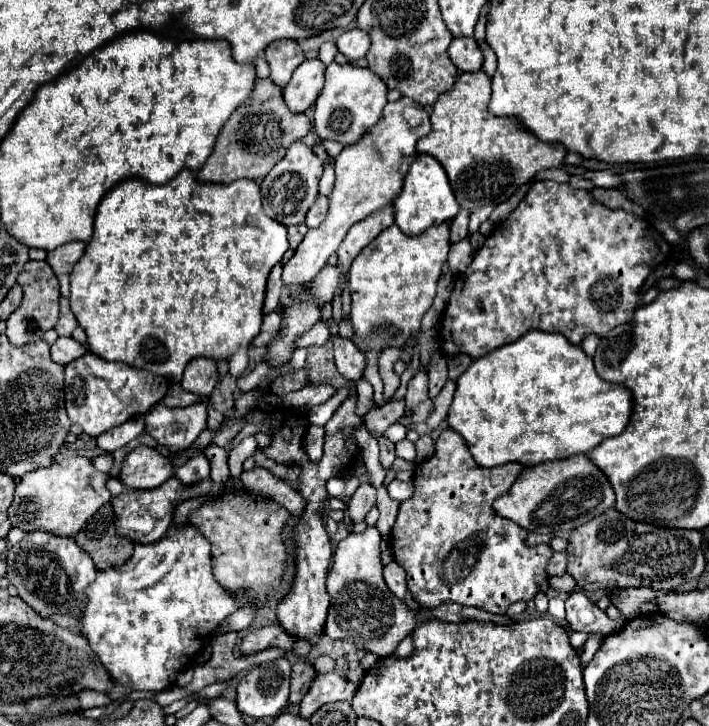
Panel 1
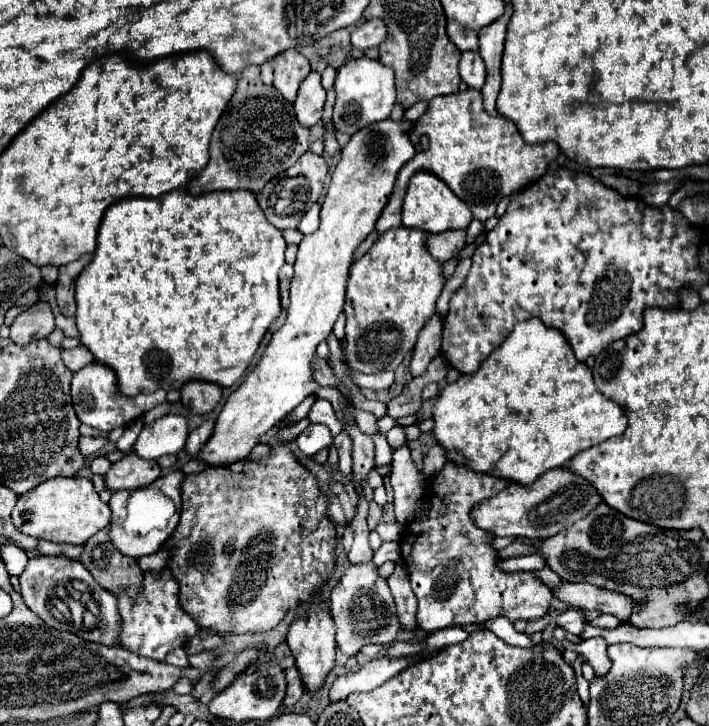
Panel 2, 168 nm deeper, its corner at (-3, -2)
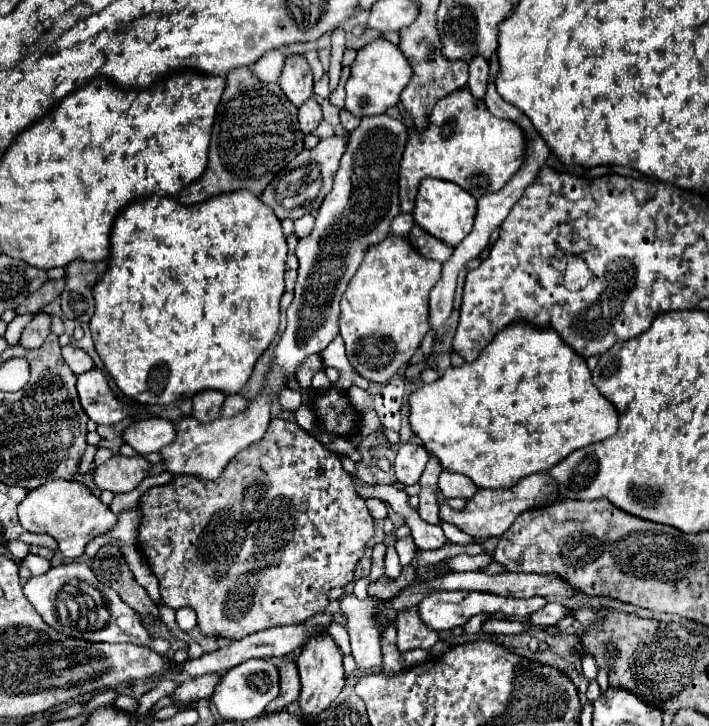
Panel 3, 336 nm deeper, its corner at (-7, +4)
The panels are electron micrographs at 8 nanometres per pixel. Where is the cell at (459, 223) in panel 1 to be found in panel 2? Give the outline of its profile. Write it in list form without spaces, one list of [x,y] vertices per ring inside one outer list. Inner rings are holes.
[[[444,231],[440,235],[428,235],[426,249],[440,263],[458,255],[466,245],[466,231]]]

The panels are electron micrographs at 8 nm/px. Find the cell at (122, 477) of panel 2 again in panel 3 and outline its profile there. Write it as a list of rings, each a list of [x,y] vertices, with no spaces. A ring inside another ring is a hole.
[[[114,455],[110,461],[96,467],[94,483],[100,489],[108,489],[112,493],[126,493],[136,489],[140,481],[148,477],[150,469],[152,463],[146,461],[142,455],[134,455],[134,457]]]

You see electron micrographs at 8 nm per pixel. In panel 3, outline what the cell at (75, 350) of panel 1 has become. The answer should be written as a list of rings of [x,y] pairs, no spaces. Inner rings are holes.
[[[72,345],[62,347],[62,357],[64,357],[64,361],[68,363],[68,367],[70,367],[76,375],[80,375],[80,373],[84,373],[84,371],[90,371],[90,369],[94,367],[92,357],[90,357],[86,351],[82,351],[82,349],[78,349],[78,347],[72,347]]]

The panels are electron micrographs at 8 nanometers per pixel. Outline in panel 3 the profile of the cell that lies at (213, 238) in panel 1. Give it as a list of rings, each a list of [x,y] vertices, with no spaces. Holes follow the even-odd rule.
[[[246,189],[216,195],[216,197],[206,199],[204,203],[196,203],[196,205],[182,205],[174,197],[160,197],[160,195],[150,195],[150,197],[144,197],[144,199],[138,199],[134,203],[126,205],[118,213],[118,217],[112,225],[108,267],[106,267],[104,275],[100,275],[100,281],[96,281],[96,287],[92,289],[94,301],[96,301],[96,311],[90,321],[90,331],[92,331],[96,353],[100,355],[104,367],[112,375],[118,389],[128,399],[134,399],[138,403],[150,403],[150,405],[174,403],[176,397],[180,397],[180,395],[192,397],[194,393],[204,391],[204,389],[218,389],[224,395],[238,393],[246,385],[256,359],[272,343],[272,339],[278,331],[278,323],[280,323],[280,305],[278,303],[280,303],[280,297],[284,295],[286,257],[288,257],[288,247],[286,247],[286,237],[282,233],[280,219],[254,193],[250,193]]]

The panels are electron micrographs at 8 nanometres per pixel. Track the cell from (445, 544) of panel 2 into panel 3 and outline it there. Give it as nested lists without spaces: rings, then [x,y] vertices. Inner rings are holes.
[[[430,591],[420,601],[418,609],[420,609],[422,621],[428,627],[432,627],[434,631],[440,631],[440,629],[462,627],[472,615],[478,615],[478,613],[504,613],[504,615],[520,615],[520,617],[532,615],[532,613],[540,611],[546,603],[548,601],[541,596],[518,599],[493,593],[482,593],[482,591]]]

